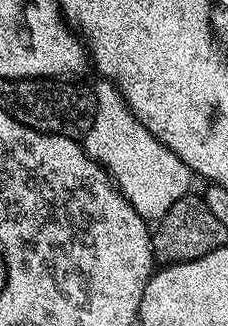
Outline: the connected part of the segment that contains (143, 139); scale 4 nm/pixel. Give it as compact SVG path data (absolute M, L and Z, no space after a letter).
M99 81L98 86L94 88L95 100L97 102L96 106L96 117L93 119L93 126L90 131L86 132L85 136L82 138L82 145L85 149L86 153L89 154L91 158L97 161L98 164L102 165L102 167L107 171L107 175L110 176L112 180L116 183L118 190L125 197L127 201L133 206L137 213L140 213L142 218L150 221L156 222L158 219L164 216L180 200L180 198L189 195L191 191L190 188L190 180L192 181L192 173L190 168L187 167L186 164L180 162L180 158L177 158L176 155L172 154L170 150L162 143L159 142L158 139L155 138L154 135L133 115L131 114L130 108L127 106L125 100L122 95L118 92L118 88L115 87L113 83L110 81Z

